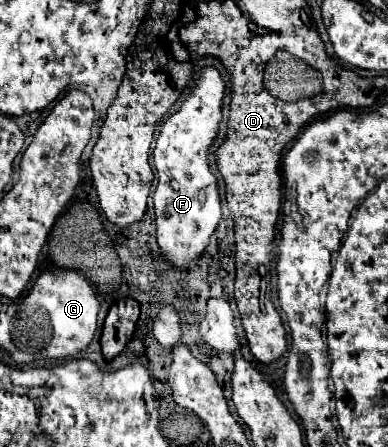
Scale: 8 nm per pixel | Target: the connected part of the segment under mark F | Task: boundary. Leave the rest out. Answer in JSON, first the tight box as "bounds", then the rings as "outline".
{"bounds":[154,66,224,268],"outline":[[[204,66],[202,74],[180,106],[164,124],[154,148],[154,168],[158,185],[154,192],[156,210],[156,236],[168,262],[178,268],[186,268],[192,260],[204,254],[208,238],[214,234],[220,218],[220,192],[218,180],[208,164],[208,148],[218,136],[222,120],[224,80],[214,66]]]}

